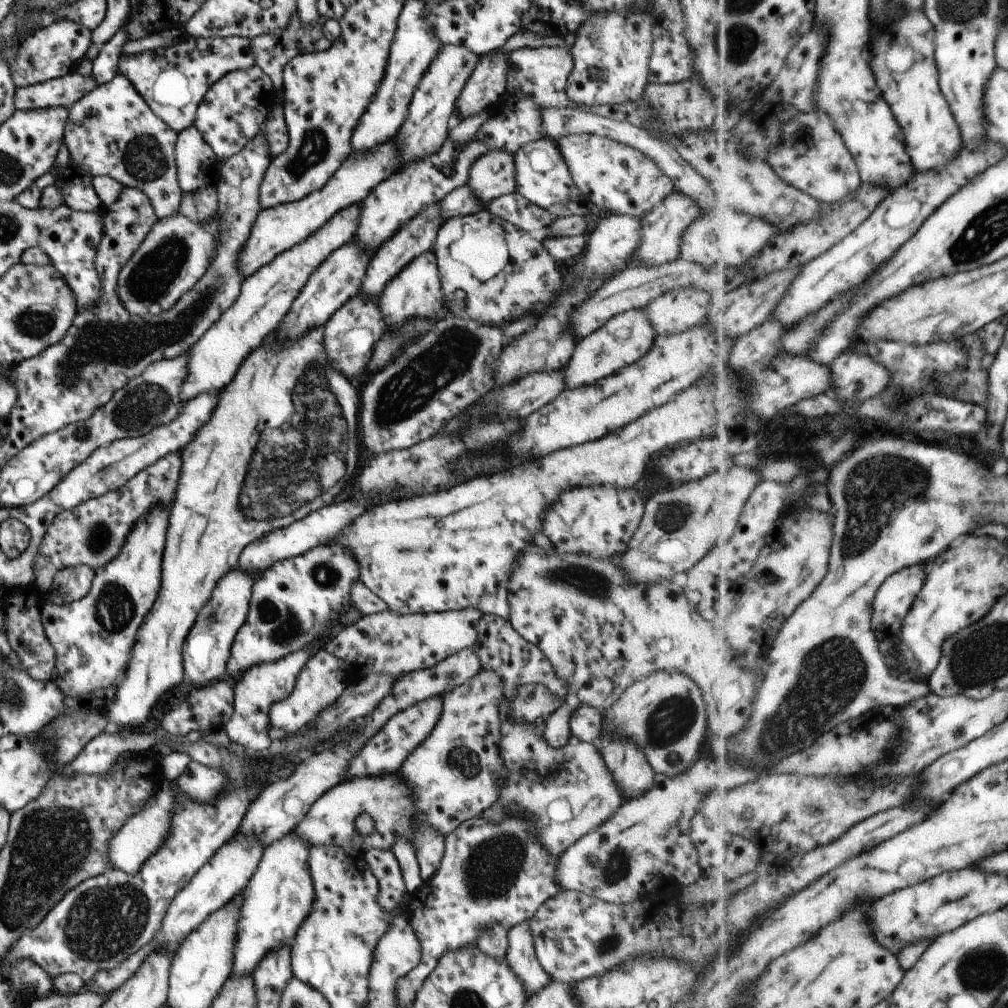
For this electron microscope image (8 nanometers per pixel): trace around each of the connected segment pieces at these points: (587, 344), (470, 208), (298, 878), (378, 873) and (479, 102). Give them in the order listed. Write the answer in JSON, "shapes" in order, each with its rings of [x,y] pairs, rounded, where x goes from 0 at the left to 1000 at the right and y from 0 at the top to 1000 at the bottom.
{"shapes":[[[[638,306],[625,307],[605,315],[593,327],[575,336],[561,363],[562,385],[575,385],[589,381],[615,369],[619,363],[634,358],[647,345],[651,329]]],[[[460,183],[448,188],[437,199],[438,218],[446,218],[452,214],[464,214],[480,207],[480,202],[470,194],[468,187]]],[[[292,823],[261,841],[258,857],[241,883],[242,897],[236,915],[229,964],[234,970],[251,966],[264,944],[292,937],[296,921],[312,899],[312,876],[306,859],[307,847],[308,839],[298,833]]],[[[364,842],[361,853],[375,874],[375,897],[379,903],[389,905],[398,897],[404,881],[397,857],[389,843]]],[[[493,52],[490,54],[475,56],[474,63],[468,75],[462,80],[458,93],[452,99],[453,118],[457,119],[476,113],[478,107],[484,107],[494,101],[496,94],[502,91],[504,81],[504,52]]]]}

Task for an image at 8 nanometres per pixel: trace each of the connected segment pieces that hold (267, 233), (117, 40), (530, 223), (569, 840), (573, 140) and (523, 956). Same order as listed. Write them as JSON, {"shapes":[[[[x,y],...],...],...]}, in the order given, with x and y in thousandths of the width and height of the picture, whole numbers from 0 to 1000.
{"shapes":[[[[383,141],[377,147],[373,147],[371,151],[347,155],[319,188],[310,190],[302,198],[259,207],[254,214],[250,230],[238,250],[236,266],[238,266],[240,274],[248,276],[254,268],[268,262],[277,252],[298,242],[300,238],[304,238],[306,232],[319,226],[323,222],[323,218],[329,216],[329,212],[339,208],[339,204],[345,206],[345,202],[357,202],[379,179],[383,179],[389,173],[389,169],[393,167],[391,163],[395,163],[395,159],[391,157],[391,143]]],[[[117,30],[107,42],[99,47],[97,56],[92,60],[92,67],[90,71],[91,77],[95,79],[95,83],[101,84],[109,81],[118,72],[117,62],[119,54],[121,54],[121,46],[125,44],[125,32]]],[[[514,189],[486,198],[483,207],[515,227],[533,234],[538,233],[540,228],[550,219],[543,208],[524,200]]],[[[501,693],[496,697],[495,704],[498,732],[494,741],[502,764],[502,775],[496,784],[496,792],[490,795],[479,810],[488,817],[498,815],[506,808],[526,810],[538,841],[542,841],[542,845],[548,849],[558,847],[575,831],[609,810],[621,792],[603,766],[592,737],[566,731],[561,741],[548,742],[540,734],[535,722],[516,718],[508,712]]],[[[586,133],[558,135],[551,141],[573,188],[599,210],[636,216],[668,189],[665,176],[645,157],[625,145]]],[[[524,913],[508,919],[504,924],[502,950],[524,989],[546,976],[547,970],[540,964],[531,946],[530,931]]]]}

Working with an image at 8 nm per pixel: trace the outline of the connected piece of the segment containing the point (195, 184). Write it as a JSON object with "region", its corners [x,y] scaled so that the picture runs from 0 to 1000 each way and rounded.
{"region":[[[192,124],[180,129],[174,143],[175,167],[177,181],[182,192],[190,192],[198,187],[212,184],[214,186],[218,179],[220,161],[215,158],[208,144],[198,133],[198,129]]]}

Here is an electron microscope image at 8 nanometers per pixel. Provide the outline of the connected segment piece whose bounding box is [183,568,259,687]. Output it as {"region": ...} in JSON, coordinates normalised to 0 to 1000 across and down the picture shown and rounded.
{"region":[[[238,563],[228,565],[224,571],[216,574],[216,579],[207,595],[198,603],[192,621],[187,627],[182,643],[182,661],[185,671],[194,682],[204,681],[216,675],[221,675],[225,668],[230,638],[236,625],[244,617],[250,581],[257,570],[250,571],[240,567]]]}

